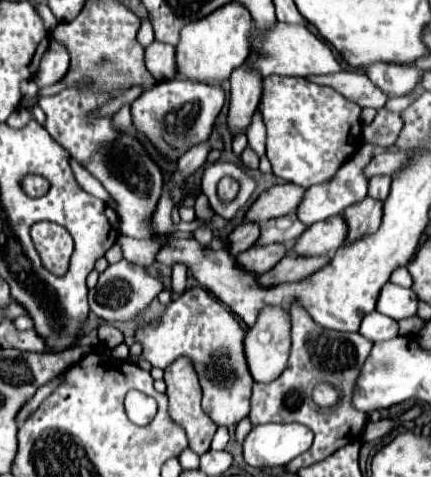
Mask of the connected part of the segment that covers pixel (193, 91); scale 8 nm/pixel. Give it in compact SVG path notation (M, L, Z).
M172 79L156 83L154 87L146 89L134 103L132 103L132 117L134 125L140 133L144 133L158 149L170 147L190 147L202 143L210 137L212 125L218 113L224 107L224 89L220 85L208 83L192 83L188 79Z

